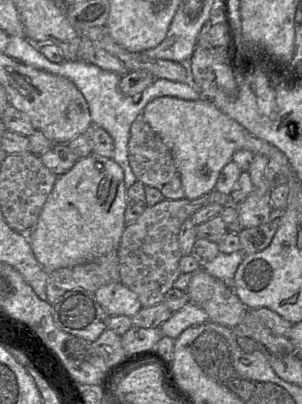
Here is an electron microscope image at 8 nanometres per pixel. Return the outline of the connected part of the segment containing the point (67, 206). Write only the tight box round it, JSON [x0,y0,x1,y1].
[27,153,126,269]

